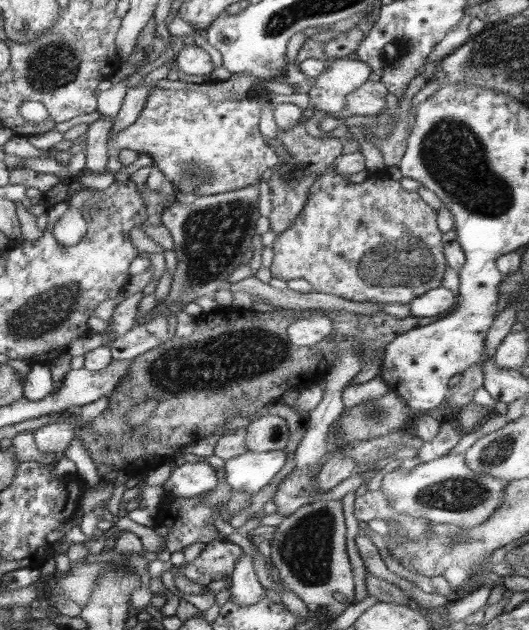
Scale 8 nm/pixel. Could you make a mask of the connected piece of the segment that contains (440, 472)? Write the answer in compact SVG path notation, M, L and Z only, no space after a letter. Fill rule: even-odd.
M448 454L429 463L419 464L409 474L394 470L383 476L381 488L391 507L415 518L425 517L435 524L455 524L473 528L483 524L499 508L507 481L469 469L465 454Z

